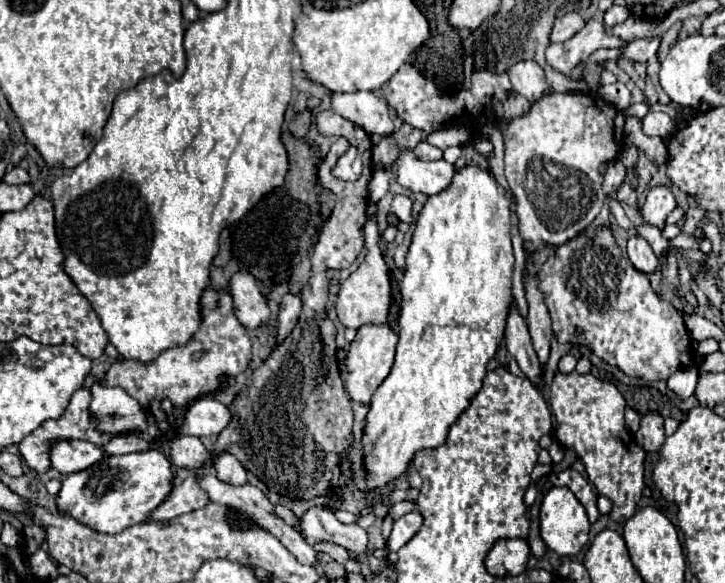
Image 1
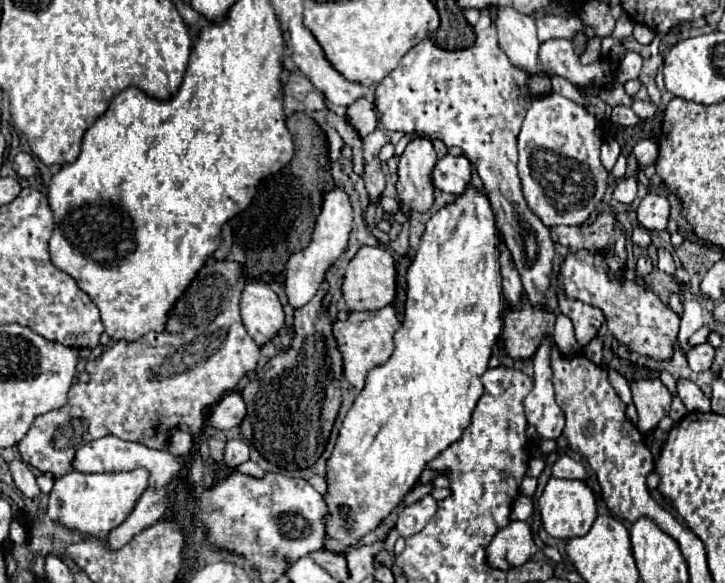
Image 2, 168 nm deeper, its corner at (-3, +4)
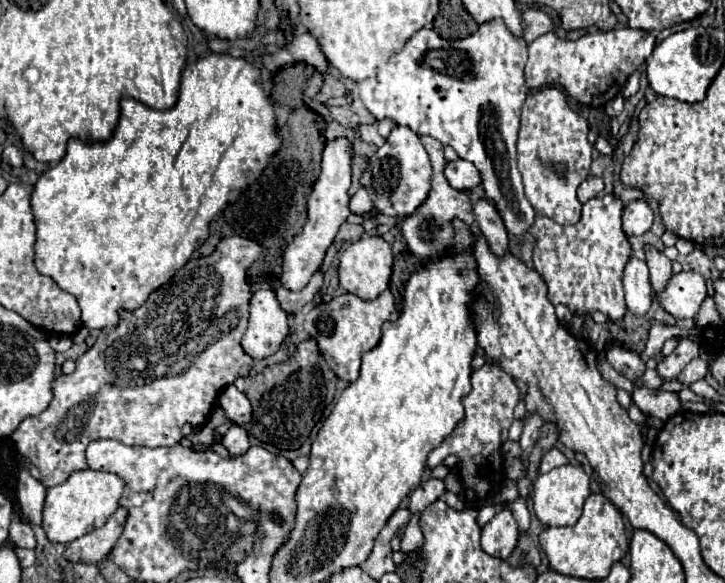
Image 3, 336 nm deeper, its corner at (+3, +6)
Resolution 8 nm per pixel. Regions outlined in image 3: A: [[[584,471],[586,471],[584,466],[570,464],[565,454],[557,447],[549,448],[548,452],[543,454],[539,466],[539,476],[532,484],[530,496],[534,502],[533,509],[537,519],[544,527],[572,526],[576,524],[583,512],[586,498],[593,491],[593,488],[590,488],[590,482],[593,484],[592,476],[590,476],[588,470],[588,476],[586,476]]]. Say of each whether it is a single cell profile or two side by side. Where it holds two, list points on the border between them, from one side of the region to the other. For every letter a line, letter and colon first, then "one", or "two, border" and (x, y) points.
A: two, border (568, 463), (558, 465), (539, 474)

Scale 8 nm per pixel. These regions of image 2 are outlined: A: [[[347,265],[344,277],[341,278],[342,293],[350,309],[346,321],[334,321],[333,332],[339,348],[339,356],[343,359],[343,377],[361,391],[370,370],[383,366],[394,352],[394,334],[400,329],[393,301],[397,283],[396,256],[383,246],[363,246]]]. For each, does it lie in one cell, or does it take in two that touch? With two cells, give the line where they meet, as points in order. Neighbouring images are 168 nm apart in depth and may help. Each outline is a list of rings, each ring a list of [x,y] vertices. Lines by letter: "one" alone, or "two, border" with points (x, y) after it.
A: two, border (392, 305), (389, 304), (371, 311), (350, 312)

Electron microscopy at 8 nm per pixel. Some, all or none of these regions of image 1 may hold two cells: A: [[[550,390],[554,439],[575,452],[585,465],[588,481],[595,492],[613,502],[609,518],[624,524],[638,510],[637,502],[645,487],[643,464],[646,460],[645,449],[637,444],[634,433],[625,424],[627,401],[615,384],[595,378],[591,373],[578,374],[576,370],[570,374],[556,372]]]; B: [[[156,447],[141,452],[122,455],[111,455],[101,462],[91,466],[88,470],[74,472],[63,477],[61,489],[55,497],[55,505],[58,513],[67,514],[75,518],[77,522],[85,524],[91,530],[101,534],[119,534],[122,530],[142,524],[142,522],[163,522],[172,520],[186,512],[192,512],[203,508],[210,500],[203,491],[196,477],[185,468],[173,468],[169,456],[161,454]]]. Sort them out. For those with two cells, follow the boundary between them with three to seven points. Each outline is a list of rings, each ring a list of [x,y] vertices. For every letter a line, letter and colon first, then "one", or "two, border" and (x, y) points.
A: one
B: two, border (173, 468), (170, 490), (148, 514), (147, 520)

